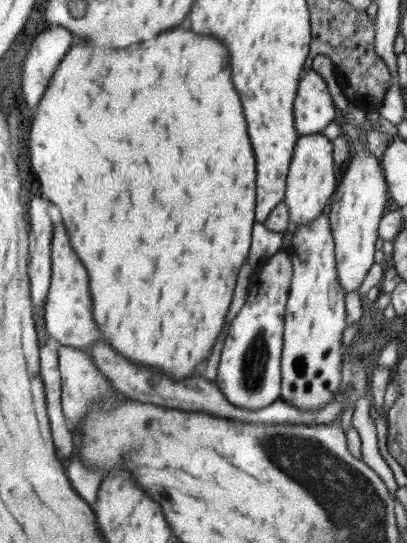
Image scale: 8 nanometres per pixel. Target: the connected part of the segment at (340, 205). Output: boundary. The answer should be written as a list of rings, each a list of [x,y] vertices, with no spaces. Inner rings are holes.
[[[349,138],[351,149],[337,178],[334,195],[327,213],[334,243],[335,269],[342,292],[349,294],[360,286],[363,277],[373,263],[375,241],[378,240],[378,221],[385,209],[386,183],[379,168],[378,158],[373,156],[361,144]]]

